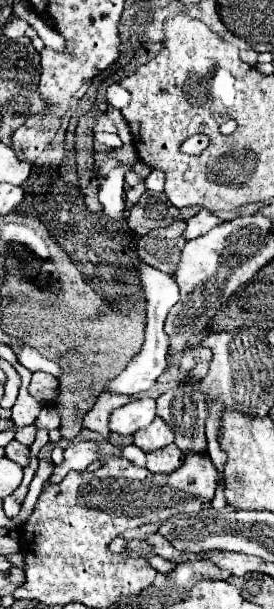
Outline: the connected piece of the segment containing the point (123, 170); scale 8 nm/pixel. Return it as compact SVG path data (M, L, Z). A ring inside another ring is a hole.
M118 164L108 172L106 178L100 180L100 194L98 194L100 204L104 212L114 220L124 218L124 210L126 210L124 176L132 170L134 170L134 164Z

